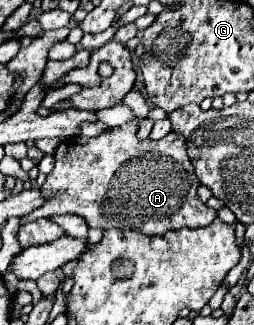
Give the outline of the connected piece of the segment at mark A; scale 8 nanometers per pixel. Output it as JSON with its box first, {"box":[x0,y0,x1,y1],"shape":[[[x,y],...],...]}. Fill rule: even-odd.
{"box":[21,90,217,236],"shape":[[[131,90],[123,98],[123,104],[135,114],[135,118],[129,120],[127,124],[111,128],[95,138],[71,136],[57,146],[55,168],[51,174],[47,174],[41,186],[41,196],[45,198],[45,204],[35,208],[31,214],[25,214],[21,218],[21,224],[35,222],[39,218],[51,218],[55,214],[77,214],[85,218],[89,228],[139,230],[149,236],[161,236],[169,230],[179,230],[185,226],[203,228],[203,226],[209,226],[217,218],[217,212],[209,208],[205,202],[201,202],[197,196],[199,180],[195,174],[195,160],[189,158],[187,154],[185,138],[181,138],[181,134],[169,132],[161,140],[139,140],[137,128],[139,128],[139,122],[149,113],[150,106],[139,90]]]}

